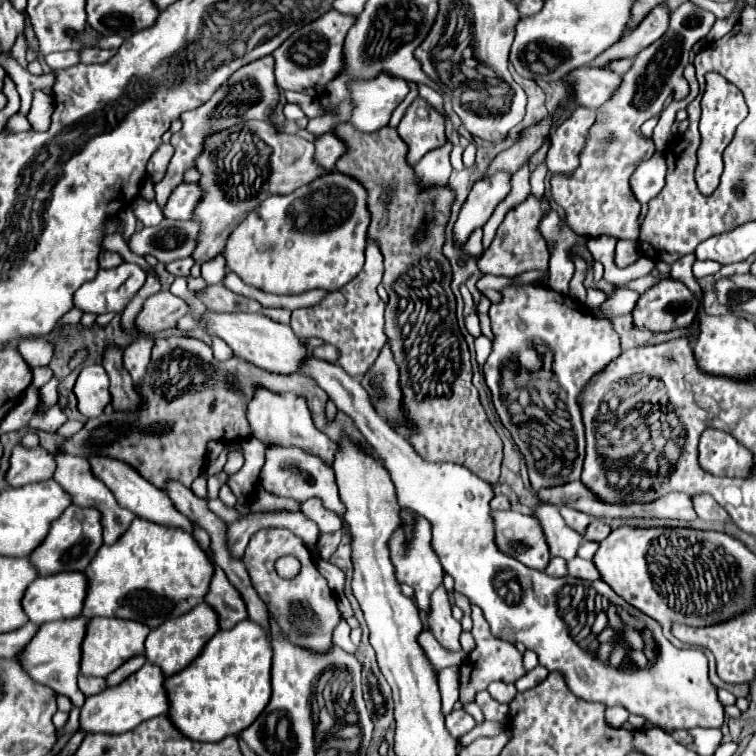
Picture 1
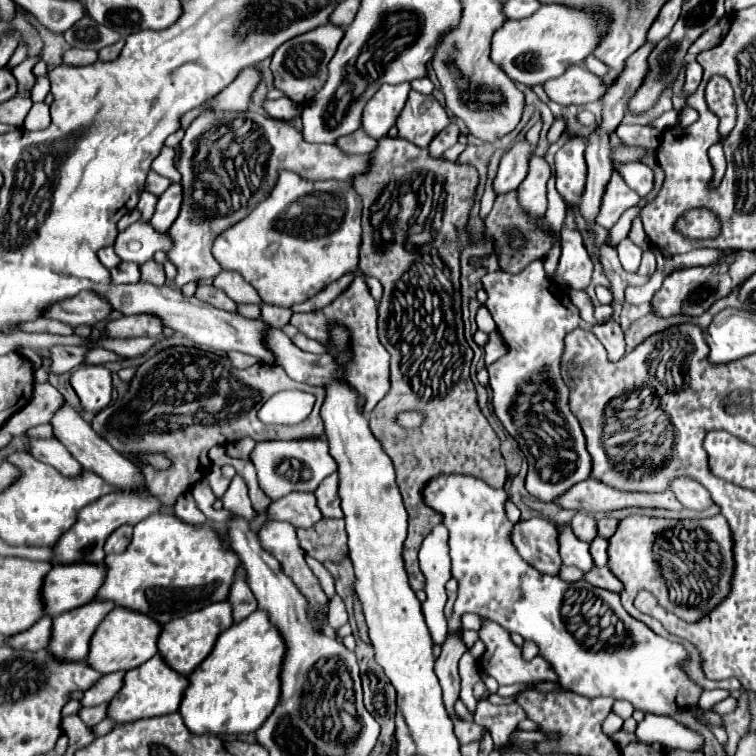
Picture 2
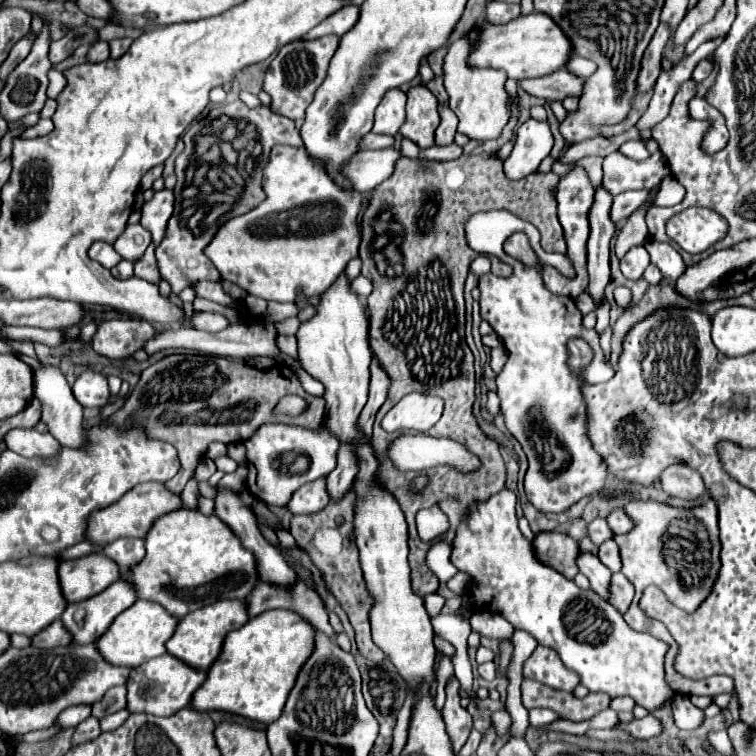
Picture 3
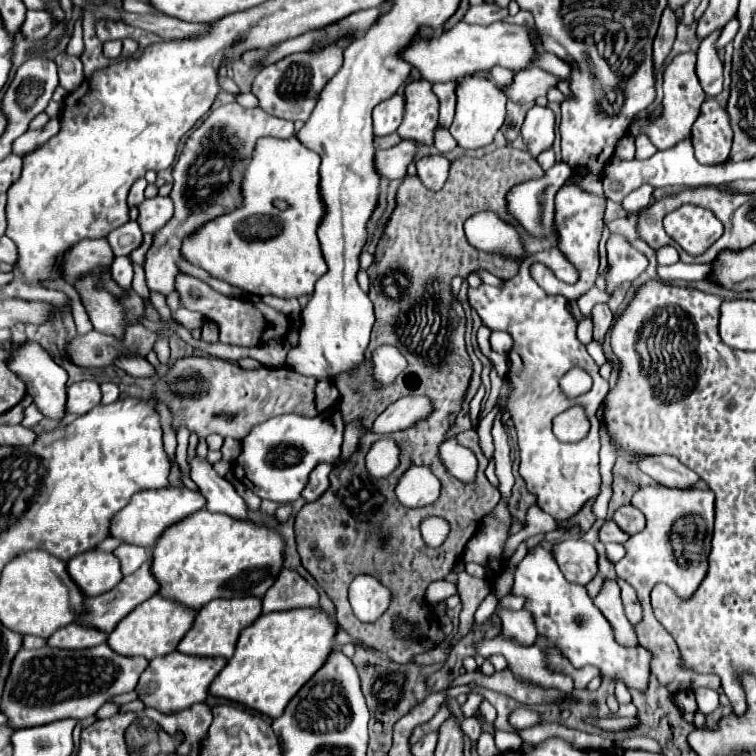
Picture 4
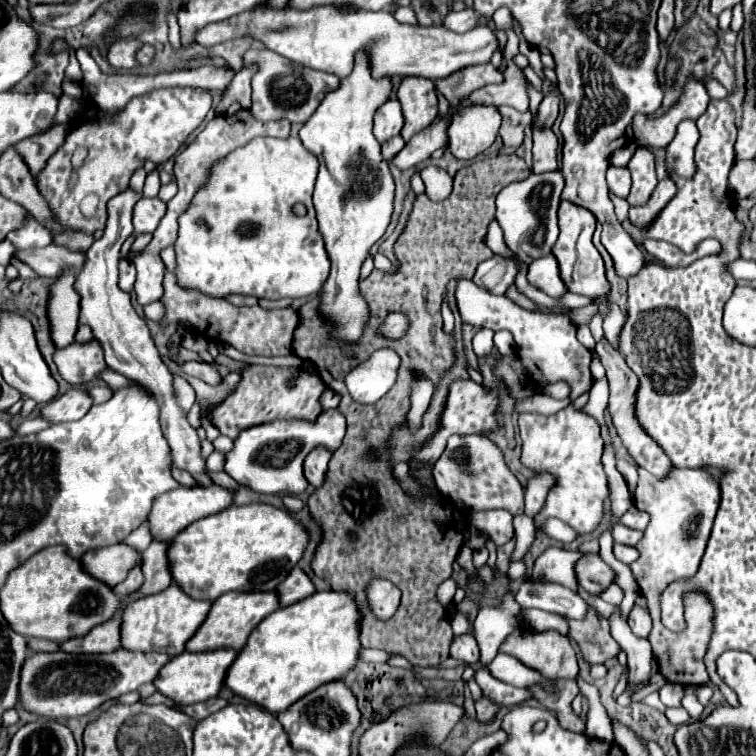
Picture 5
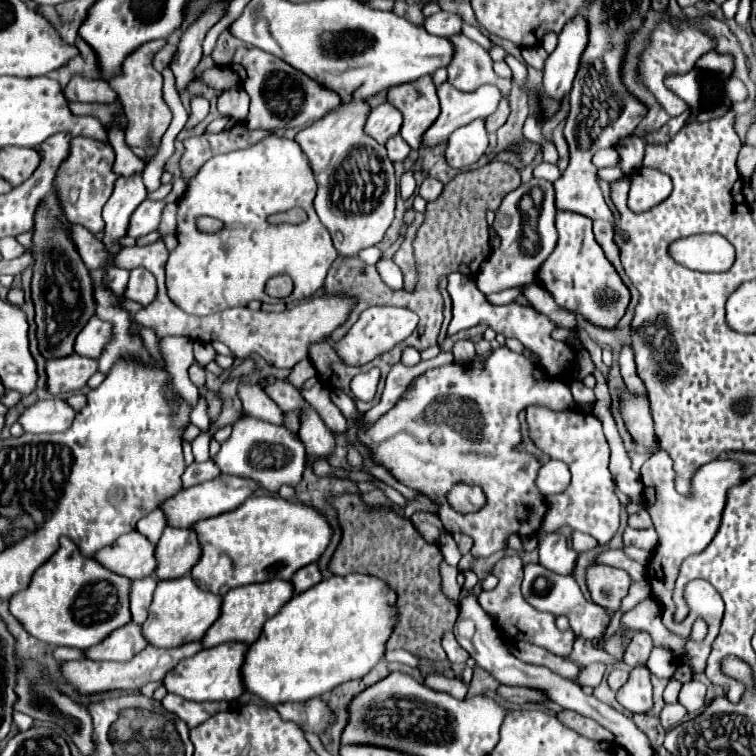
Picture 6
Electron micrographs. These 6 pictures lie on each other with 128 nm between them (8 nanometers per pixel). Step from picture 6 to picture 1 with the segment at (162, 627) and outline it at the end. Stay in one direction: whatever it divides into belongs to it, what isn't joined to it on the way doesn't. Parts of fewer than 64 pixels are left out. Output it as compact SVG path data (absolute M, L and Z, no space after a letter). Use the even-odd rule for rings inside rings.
M92 618L88 624L86 638L82 642L82 674L84 676L102 676L106 678L126 660L144 654L144 642L150 628L146 624L122 618Z

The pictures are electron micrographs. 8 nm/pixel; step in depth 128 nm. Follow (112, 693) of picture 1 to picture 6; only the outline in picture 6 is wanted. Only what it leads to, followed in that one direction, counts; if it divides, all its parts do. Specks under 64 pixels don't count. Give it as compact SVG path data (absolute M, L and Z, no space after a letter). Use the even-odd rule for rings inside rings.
M228 642L228 644L214 646L214 648L204 648L196 656L182 660L176 668L172 668L172 672L168 672L168 676L164 678L164 686L168 688L168 692L178 694L186 700L198 700L198 702L238 700L246 692L242 684L242 674L240 674L246 652L248 652L248 644L244 642Z

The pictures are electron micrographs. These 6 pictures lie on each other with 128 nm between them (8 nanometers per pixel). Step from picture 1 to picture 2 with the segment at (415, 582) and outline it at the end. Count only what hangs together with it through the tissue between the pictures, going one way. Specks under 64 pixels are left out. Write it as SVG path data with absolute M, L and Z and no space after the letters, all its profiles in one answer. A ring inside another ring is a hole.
M436 526L420 548L420 568L426 576L426 602L422 604L422 612L426 616L426 624L430 628L432 640L442 646L446 640L446 582L452 578L450 574L450 554L448 554L448 530L446 526Z

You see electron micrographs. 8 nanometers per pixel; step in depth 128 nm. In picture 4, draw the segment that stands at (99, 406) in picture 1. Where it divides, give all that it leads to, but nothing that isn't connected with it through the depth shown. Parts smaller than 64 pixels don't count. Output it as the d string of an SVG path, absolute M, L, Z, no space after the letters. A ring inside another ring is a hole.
M94 380L76 382L68 388L68 402L66 402L66 414L82 416L90 412L94 406L100 404L100 386Z

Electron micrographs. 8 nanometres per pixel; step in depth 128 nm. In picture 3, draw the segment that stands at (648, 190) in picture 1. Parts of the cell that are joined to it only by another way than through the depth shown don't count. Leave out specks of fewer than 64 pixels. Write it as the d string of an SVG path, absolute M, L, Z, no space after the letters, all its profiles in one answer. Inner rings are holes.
M612 152L604 158L602 188L612 196L626 190L652 190L658 188L660 182L670 174L670 166L662 152L654 152L642 162L630 160L620 152Z

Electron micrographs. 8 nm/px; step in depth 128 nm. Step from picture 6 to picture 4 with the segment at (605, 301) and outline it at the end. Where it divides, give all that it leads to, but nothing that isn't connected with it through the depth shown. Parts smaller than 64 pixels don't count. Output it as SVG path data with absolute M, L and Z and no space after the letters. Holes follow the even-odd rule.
M574 184L562 186L556 194L556 222L558 222L558 248L562 254L572 262L572 266L578 270L578 282L576 284L564 284L560 282L560 290L556 288L556 294L566 296L568 300L576 300L584 292L588 292L596 278L598 278L598 242L604 228L604 198L588 196L588 192L576 188Z

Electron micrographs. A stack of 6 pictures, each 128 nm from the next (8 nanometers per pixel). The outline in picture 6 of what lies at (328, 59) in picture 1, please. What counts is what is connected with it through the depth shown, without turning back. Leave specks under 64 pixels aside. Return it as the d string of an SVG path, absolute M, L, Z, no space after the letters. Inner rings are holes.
M236 48L232 62L232 70L238 72L238 66L244 68L242 86L250 96L250 112L246 116L246 126L250 130L278 130L278 128L304 128L328 112L338 108L340 98L326 88L320 88L312 78L274 58L272 54L258 48Z

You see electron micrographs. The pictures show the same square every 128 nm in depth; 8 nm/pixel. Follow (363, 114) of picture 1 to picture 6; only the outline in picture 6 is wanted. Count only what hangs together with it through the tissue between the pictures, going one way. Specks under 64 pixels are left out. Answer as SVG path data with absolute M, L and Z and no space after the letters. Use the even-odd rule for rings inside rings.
M384 102L368 114L364 130L368 136L378 140L380 144L386 144L388 138L392 138L400 132L400 126L402 126L400 112L396 108L392 108L392 104Z

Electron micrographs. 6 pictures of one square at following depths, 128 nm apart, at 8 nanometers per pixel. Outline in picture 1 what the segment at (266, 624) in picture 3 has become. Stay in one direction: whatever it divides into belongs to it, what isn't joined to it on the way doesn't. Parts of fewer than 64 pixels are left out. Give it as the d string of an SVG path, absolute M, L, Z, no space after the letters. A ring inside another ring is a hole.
M242 620L230 630L220 630L204 646L202 654L182 672L166 680L166 692L170 696L170 716L176 728L184 736L200 742L216 742L226 736L236 736L246 730L266 708L272 688L270 688L270 668L272 668L272 646L268 642L268 630L252 620Z

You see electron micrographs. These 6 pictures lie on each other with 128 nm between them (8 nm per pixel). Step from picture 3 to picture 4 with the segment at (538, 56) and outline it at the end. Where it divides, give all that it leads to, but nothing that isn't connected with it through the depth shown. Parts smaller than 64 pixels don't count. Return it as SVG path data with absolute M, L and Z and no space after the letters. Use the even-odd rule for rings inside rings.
M458 22L450 30L444 30L442 34L430 40L416 36L416 40L412 40L408 48L400 52L400 58L412 64L412 68L416 68L424 80L434 84L434 82L458 80L478 70L490 70L496 64L506 66L510 70L528 68L534 54L536 48L524 26L512 26L504 22L496 22L490 26L468 26L464 22Z

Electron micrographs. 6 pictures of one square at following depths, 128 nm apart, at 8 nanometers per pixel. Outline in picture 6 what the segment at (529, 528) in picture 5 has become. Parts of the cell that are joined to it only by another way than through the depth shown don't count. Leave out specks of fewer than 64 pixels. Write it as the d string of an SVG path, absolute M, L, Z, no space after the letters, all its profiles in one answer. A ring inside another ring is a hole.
M509 556L498 560L492 568L492 574L498 578L498 586L490 592L482 592L480 594L480 606L484 610L488 610L488 614L494 618L496 628L502 630L500 636L502 640L524 640L536 646L542 646L544 650L556 654L556 656L568 656L572 652L572 644L576 640L572 630L558 630L556 628L556 616L550 612L540 612L534 606L530 606L522 592L520 592L520 584L522 584L522 559L520 556Z

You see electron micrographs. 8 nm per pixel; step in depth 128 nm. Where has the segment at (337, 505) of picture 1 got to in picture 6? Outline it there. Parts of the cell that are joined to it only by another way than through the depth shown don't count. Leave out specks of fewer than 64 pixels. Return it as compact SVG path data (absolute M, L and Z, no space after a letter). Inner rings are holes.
M441 350L438 356L434 360L428 360L428 362L420 362L416 366L404 366L402 362L396 362L396 366L388 372L386 376L386 388L384 388L384 398L380 398L380 402L364 414L364 422L376 422L382 414L386 414L396 402L398 398L402 396L402 392L410 386L410 382L424 374L426 370L430 368L436 368L436 366L442 366L442 364L448 364L454 361L452 352ZM242 416L234 422L232 434L222 442L220 452L214 456L214 464L222 474L244 476L262 484L268 492L276 494L282 484L296 486L304 472L304 446L294 438L294 434L284 426L274 426L264 420Z

